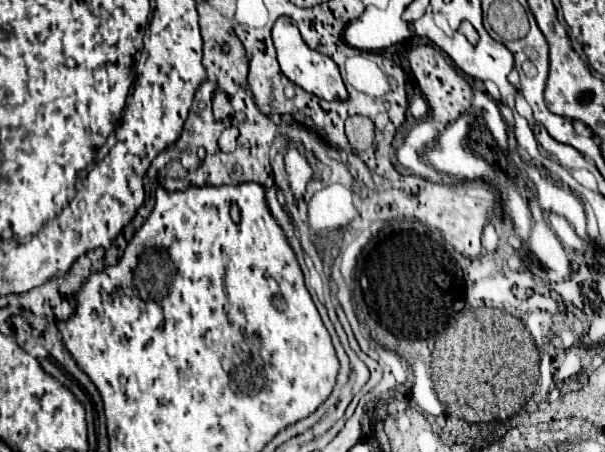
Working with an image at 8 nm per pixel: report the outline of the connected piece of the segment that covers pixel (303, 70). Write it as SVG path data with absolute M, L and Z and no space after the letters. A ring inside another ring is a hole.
M280 16L276 20L276 24L272 28L272 40L274 40L276 52L278 52L280 68L282 68L284 76L288 80L292 80L296 86L300 86L306 92L310 92L310 94L314 94L318 98L324 98L324 100L346 100L348 98L348 92L344 88L344 82L340 78L336 62L330 56L314 52L304 44L304 40L300 36L300 30L298 30L298 26L296 26L296 22L292 18Z

